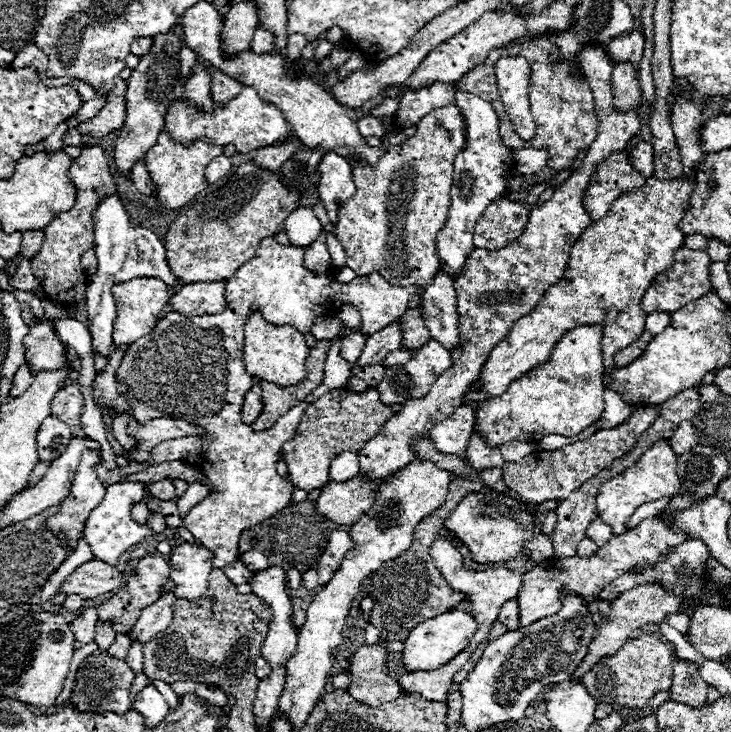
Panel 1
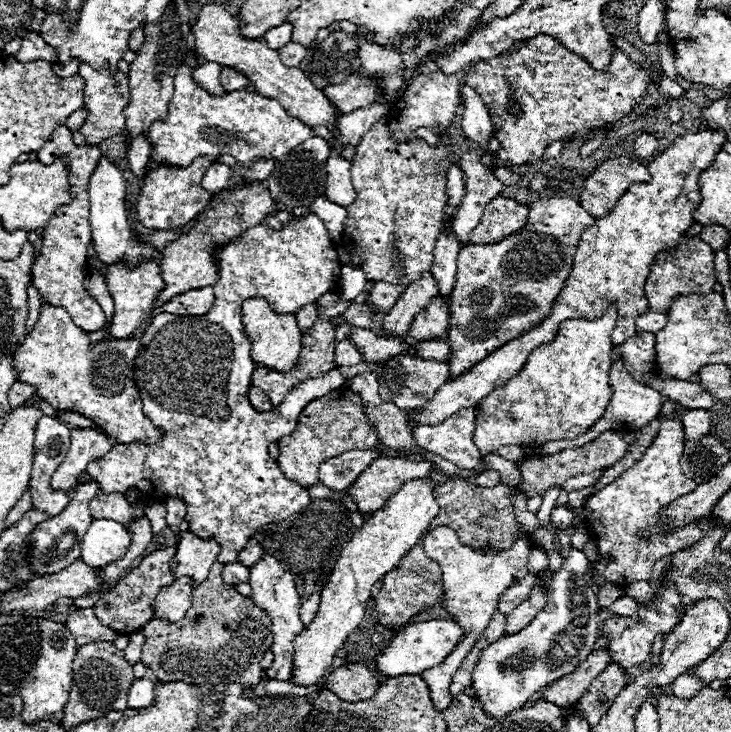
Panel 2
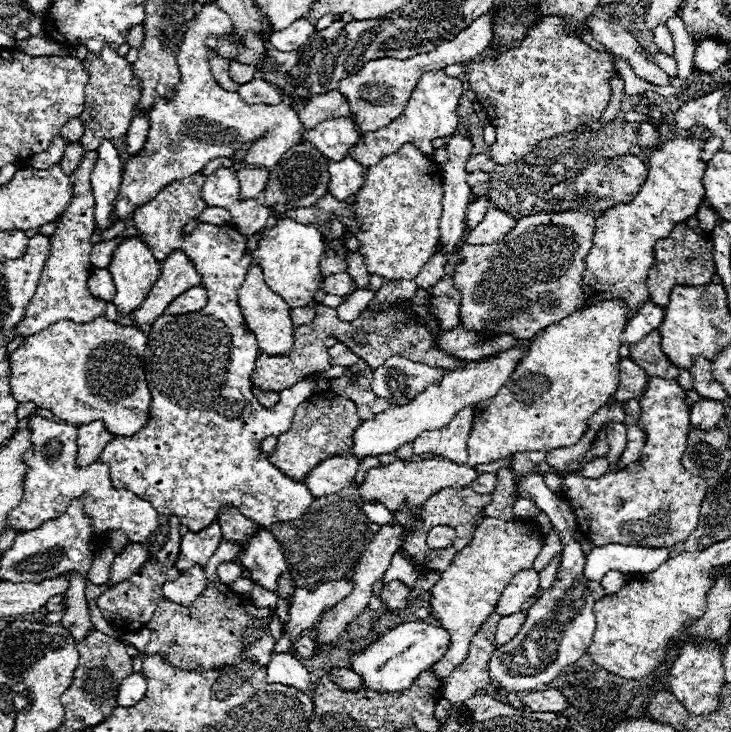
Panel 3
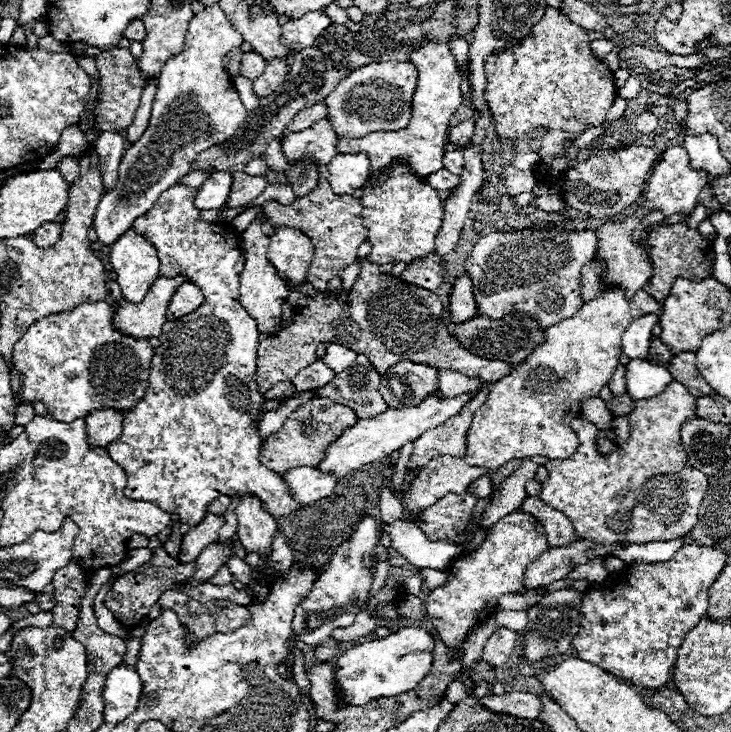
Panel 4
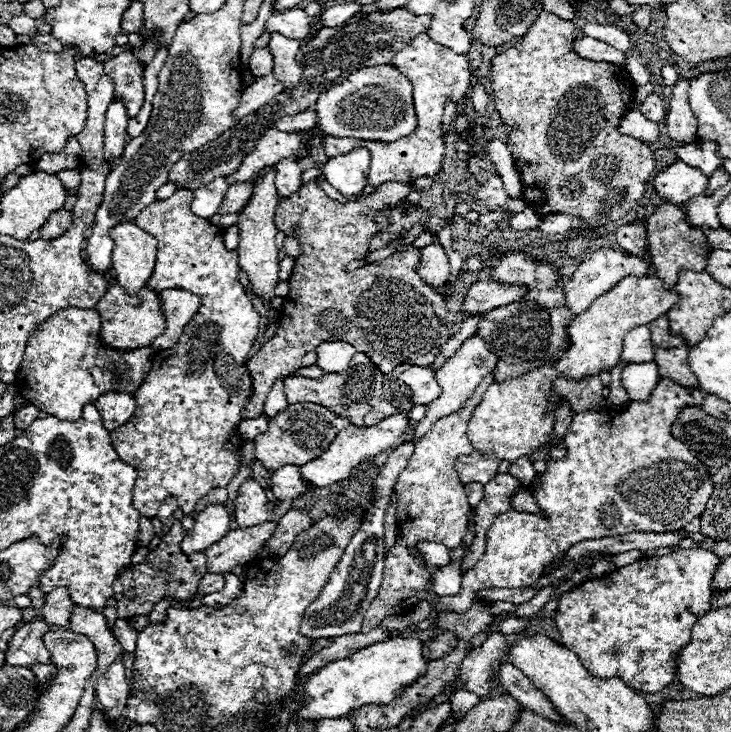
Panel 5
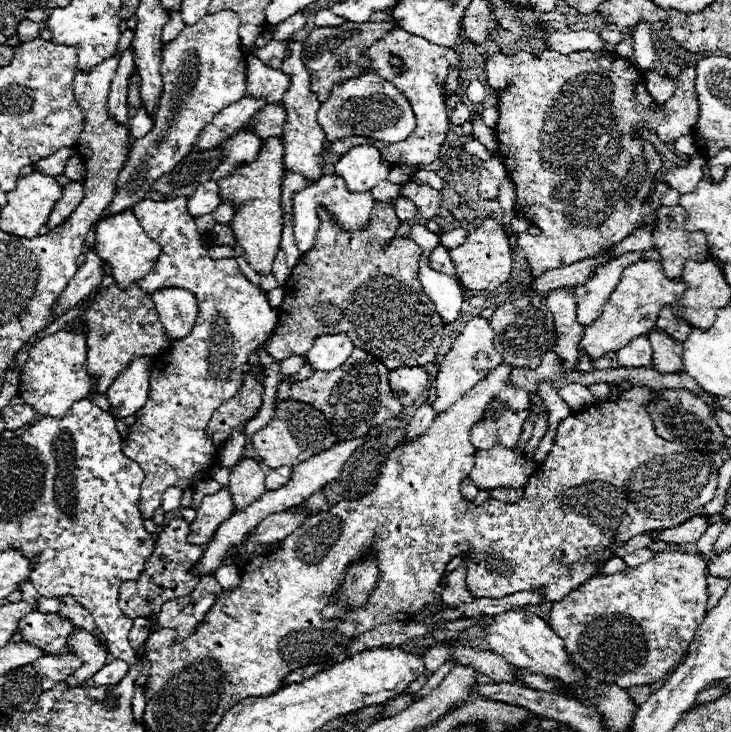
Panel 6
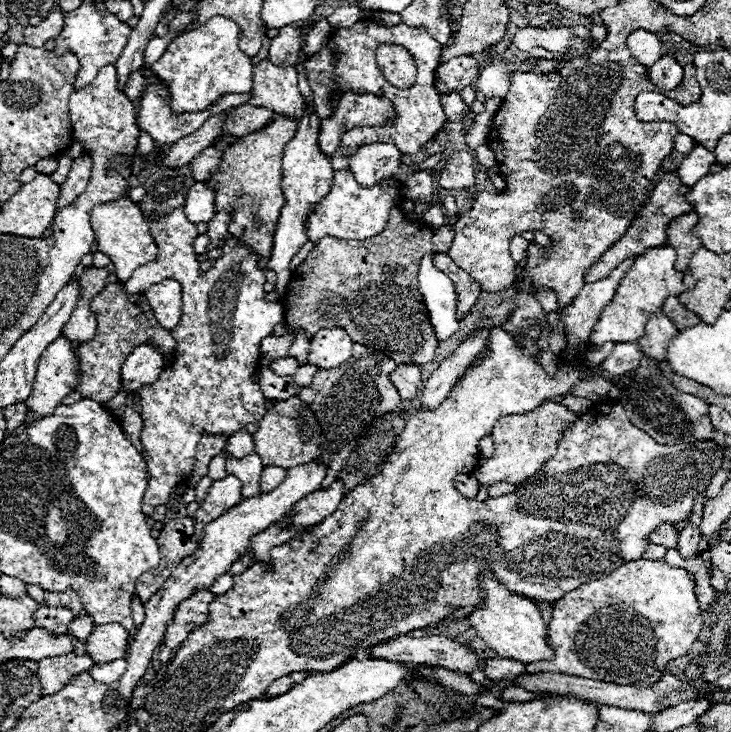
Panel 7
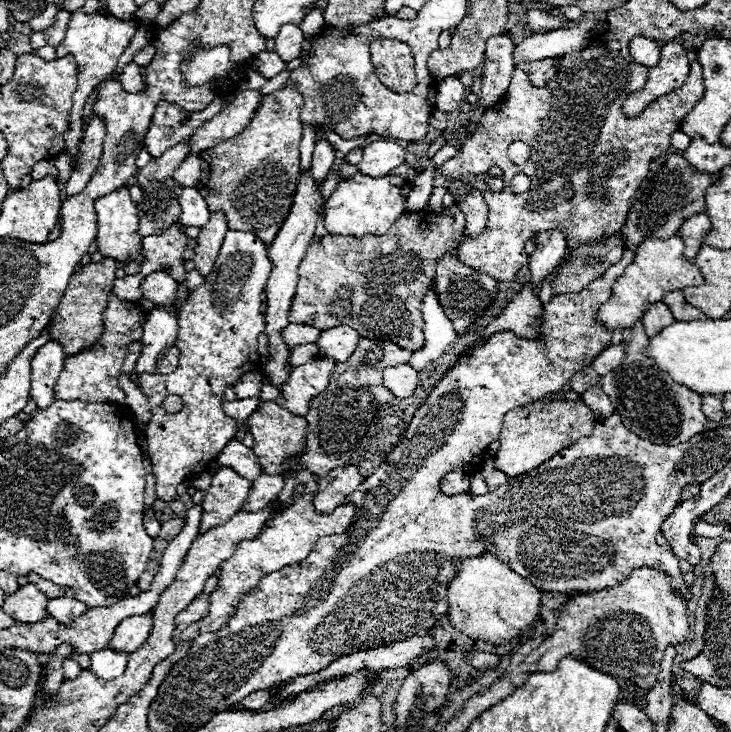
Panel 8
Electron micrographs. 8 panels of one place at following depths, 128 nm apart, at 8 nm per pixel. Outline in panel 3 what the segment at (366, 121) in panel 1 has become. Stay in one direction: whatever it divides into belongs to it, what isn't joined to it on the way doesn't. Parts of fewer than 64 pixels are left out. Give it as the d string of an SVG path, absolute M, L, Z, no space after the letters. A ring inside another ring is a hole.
M204 6L202 12L192 20L190 28L186 30L184 42L178 50L180 84L176 88L172 102L166 102L166 100L156 102L154 110L150 112L150 130L148 130L146 146L138 156L130 158L128 164L124 166L122 186L120 186L120 194L118 194L116 208L114 208L118 218L128 218L138 206L142 206L144 202L154 198L162 190L162 186L200 172L212 158L218 158L218 156L234 158L234 152L240 150L248 142L250 142L250 152L244 156L244 164L258 164L258 166L266 166L266 168L278 164L278 160L282 158L284 152L288 152L288 148L292 148L294 144L300 144L300 138L306 130L302 128L302 122L300 122L296 110L290 108L290 104L280 102L276 106L268 106L268 104L250 106L240 98L238 92L222 90L210 76L210 64L208 64L210 54L204 46L204 40L210 34L228 34L228 32L234 32L232 20L226 18L226 12L222 12L218 6Z

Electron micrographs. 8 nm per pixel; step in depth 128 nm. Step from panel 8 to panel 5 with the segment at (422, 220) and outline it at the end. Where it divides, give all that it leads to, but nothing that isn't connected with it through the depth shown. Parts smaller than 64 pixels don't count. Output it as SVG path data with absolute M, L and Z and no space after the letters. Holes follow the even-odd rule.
M310 182L298 192L294 192L286 202L278 204L274 214L276 226L286 236L296 234L300 242L300 256L296 258L296 266L290 276L290 292L288 296L284 296L284 306L280 310L280 328L274 334L274 338L268 340L248 360L254 394L246 404L244 410L246 418L256 418L264 412L264 402L272 384L282 376L294 374L302 366L302 358L318 344L322 344L322 340L346 340L348 344L354 344L358 352L370 356L370 360L378 366L378 370L386 374L392 372L399 364L430 366L440 354L442 346L452 338L450 322L446 320L448 310L446 310L444 296L434 292L414 272L414 266L420 262L420 250L406 248L404 252L394 254L382 262L346 272L346 264L350 264L352 260L360 260L366 254L370 240L376 236L374 216L378 214L378 210L382 210L386 204L396 204L400 200L400 194L410 194L410 192L412 188L406 184L386 182L376 192L358 196L356 200L338 202L328 198L316 182Z

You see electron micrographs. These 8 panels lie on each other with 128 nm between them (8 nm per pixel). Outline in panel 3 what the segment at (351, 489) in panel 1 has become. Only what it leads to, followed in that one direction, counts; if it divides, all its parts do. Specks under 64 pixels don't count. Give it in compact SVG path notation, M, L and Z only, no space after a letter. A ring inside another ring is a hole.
M428 458L428 460L414 460L414 462L402 462L394 460L392 464L376 466L366 472L366 478L360 486L360 498L364 502L380 502L384 508L400 508L404 500L410 502L410 508L414 510L416 506L422 506L428 496L434 492L440 492L442 488L454 486L454 488L464 488L468 486L478 472L474 472L470 466L460 466L450 460L440 460L440 458Z

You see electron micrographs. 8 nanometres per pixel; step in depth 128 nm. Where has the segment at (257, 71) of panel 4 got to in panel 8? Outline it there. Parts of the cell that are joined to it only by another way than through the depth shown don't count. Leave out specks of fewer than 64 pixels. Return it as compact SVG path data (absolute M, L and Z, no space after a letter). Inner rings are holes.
M284 24L276 36L276 46L274 52L280 56L282 62L290 62L294 58L300 56L300 48L304 42L304 34L300 30L300 26L296 24Z

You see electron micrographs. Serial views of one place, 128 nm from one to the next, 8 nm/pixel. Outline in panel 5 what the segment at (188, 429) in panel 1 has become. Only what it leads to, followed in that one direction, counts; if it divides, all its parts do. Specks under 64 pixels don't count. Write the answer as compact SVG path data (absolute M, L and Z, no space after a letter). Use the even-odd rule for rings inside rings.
M64 308L48 316L30 334L24 358L18 370L18 392L24 400L36 404L42 412L58 416L60 420L78 420L82 408L106 392L134 394L150 372L150 358L154 350L114 350L100 342L100 314L96 310Z

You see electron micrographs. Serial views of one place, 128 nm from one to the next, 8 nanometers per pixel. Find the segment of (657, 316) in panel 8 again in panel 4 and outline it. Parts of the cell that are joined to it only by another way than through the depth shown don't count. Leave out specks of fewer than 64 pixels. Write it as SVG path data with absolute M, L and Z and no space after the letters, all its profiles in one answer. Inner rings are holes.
M682 352L676 354L668 366L668 372L674 376L674 380L686 384L686 388L698 398L698 396L714 396L714 388L706 384L706 380L700 376L696 368L696 354L694 352Z

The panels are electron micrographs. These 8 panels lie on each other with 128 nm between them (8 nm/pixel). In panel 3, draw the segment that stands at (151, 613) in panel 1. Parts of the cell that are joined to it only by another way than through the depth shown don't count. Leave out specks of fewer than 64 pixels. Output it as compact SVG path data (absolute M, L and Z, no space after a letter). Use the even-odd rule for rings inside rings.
M194 566L180 574L178 580L166 582L162 592L168 600L174 600L176 604L192 604L202 590L206 588L206 574L200 566Z

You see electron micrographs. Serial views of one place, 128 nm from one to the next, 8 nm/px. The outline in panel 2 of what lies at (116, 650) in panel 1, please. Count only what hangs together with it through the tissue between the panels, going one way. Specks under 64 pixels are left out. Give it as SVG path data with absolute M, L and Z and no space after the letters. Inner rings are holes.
M94 608L74 610L64 624L74 634L74 640L78 646L90 644L94 640L112 642L118 638L118 633L100 624L100 620L94 616Z

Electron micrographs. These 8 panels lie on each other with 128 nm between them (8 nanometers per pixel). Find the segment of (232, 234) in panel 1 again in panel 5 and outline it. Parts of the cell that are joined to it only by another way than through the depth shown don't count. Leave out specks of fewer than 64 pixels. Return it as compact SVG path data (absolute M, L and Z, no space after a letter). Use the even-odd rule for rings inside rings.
M110 286L106 296L96 304L96 310L100 312L102 320L102 330L100 338L104 344L120 350L132 350L132 348L142 348L150 346L154 338L158 338L166 330L166 320L162 316L162 306L160 306L160 292L142 288L138 296L128 296L122 286Z

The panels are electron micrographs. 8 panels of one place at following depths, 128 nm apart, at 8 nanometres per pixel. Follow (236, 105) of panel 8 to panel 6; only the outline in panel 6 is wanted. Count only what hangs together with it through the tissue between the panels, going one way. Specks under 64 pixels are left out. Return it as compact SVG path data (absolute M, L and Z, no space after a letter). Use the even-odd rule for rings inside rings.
M266 104L252 120L248 126L256 126L256 134L260 138L270 138L270 136L282 136L284 124L286 124L286 112L282 106L276 104Z

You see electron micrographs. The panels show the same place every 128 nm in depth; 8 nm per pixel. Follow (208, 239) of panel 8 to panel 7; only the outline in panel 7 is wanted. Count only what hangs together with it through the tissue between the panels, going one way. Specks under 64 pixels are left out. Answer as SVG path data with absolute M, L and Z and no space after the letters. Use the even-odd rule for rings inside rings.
M216 212L214 218L208 222L208 238L210 238L210 246L208 250L218 246L218 240L224 238L228 234L228 222L230 222L230 214L228 212Z

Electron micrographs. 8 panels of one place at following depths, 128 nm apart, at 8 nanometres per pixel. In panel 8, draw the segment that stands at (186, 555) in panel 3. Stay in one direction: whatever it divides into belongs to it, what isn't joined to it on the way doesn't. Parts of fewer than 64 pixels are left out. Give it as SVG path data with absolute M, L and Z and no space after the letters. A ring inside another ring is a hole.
M222 466L212 476L212 484L202 498L200 534L210 530L212 526L218 526L230 520L246 502L250 486L252 484L240 474L236 474L232 468Z

